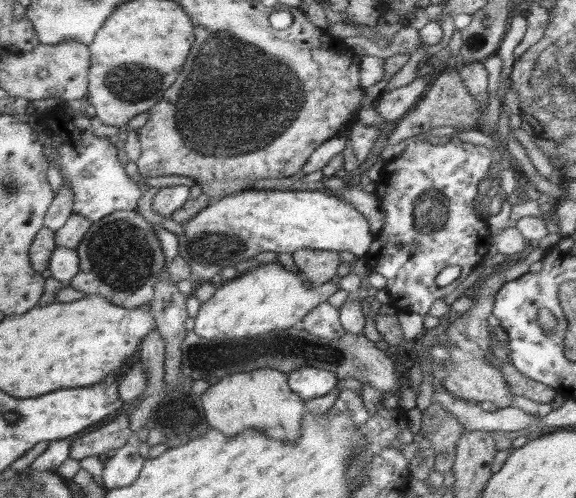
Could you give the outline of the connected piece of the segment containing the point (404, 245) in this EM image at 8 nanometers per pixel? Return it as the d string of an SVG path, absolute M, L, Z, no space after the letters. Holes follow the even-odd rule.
M458 137L444 145L433 145L426 140L410 142L396 157L385 162L375 183L375 196L384 208L384 225L372 239L370 249L364 256L366 267L374 274L382 274L387 280L385 291L390 304L406 314L428 316L432 304L463 282L492 253L491 234L486 218L474 210L474 198L478 195L478 184L492 166L490 149L484 145L463 142ZM459 266L459 278L450 286L436 285L436 276L446 267Z

